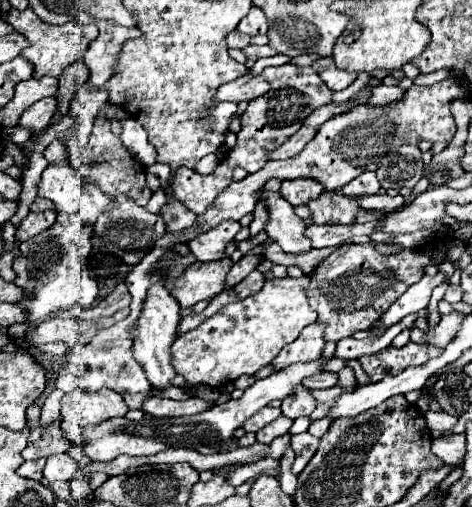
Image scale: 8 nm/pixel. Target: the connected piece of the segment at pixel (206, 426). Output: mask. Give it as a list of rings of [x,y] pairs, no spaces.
[[[320,358],[314,364],[292,364],[290,368],[284,368],[282,372],[274,372],[264,380],[256,380],[248,390],[244,390],[244,396],[238,400],[230,400],[226,404],[214,404],[210,410],[194,414],[194,416],[182,416],[182,418],[154,418],[150,414],[144,414],[140,422],[132,422],[128,418],[114,418],[106,420],[94,428],[84,430],[84,452],[92,462],[110,462],[122,454],[128,456],[150,456],[158,454],[166,448],[196,448],[206,444],[216,444],[222,440],[234,438],[234,430],[240,428],[250,416],[254,416],[260,408],[264,408],[270,400],[284,400],[290,396],[294,386],[300,384],[302,378],[318,374],[320,366],[328,358]]]

